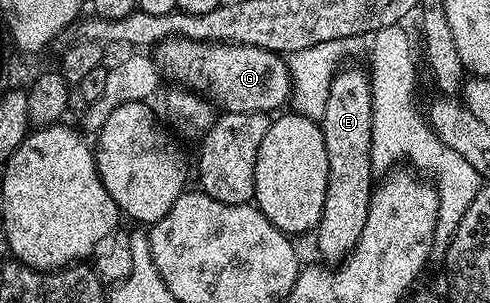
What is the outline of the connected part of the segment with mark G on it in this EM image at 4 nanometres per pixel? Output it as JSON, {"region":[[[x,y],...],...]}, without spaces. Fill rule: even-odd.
{"region":[[[178,37],[169,38],[156,47],[155,61],[168,79],[171,77],[178,81],[176,82],[178,85],[208,94],[214,103],[223,104],[222,109],[230,114],[245,111],[257,113],[257,106],[259,106],[259,113],[261,113],[261,106],[269,106],[273,110],[273,104],[277,106],[277,102],[285,106],[286,104],[281,101],[281,96],[287,94],[285,88],[292,88],[291,80],[285,80],[285,75],[289,73],[288,61],[272,50],[255,48],[253,45],[189,41],[189,39]]]}

